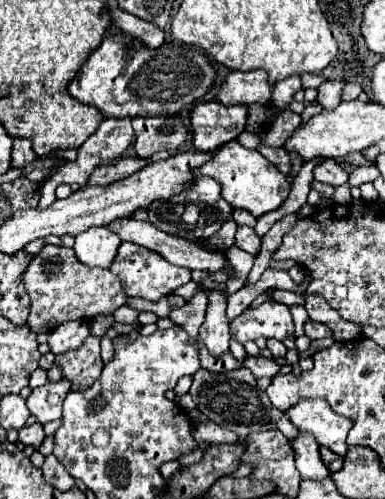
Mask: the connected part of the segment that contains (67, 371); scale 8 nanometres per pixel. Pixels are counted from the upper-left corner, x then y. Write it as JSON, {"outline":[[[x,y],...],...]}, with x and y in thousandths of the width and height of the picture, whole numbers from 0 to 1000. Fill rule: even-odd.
{"outline":[[[234,671],[208,699],[145,711],[140,731],[161,739],[161,760],[187,768],[187,784],[239,776],[270,735],[260,719],[260,679]]]}

